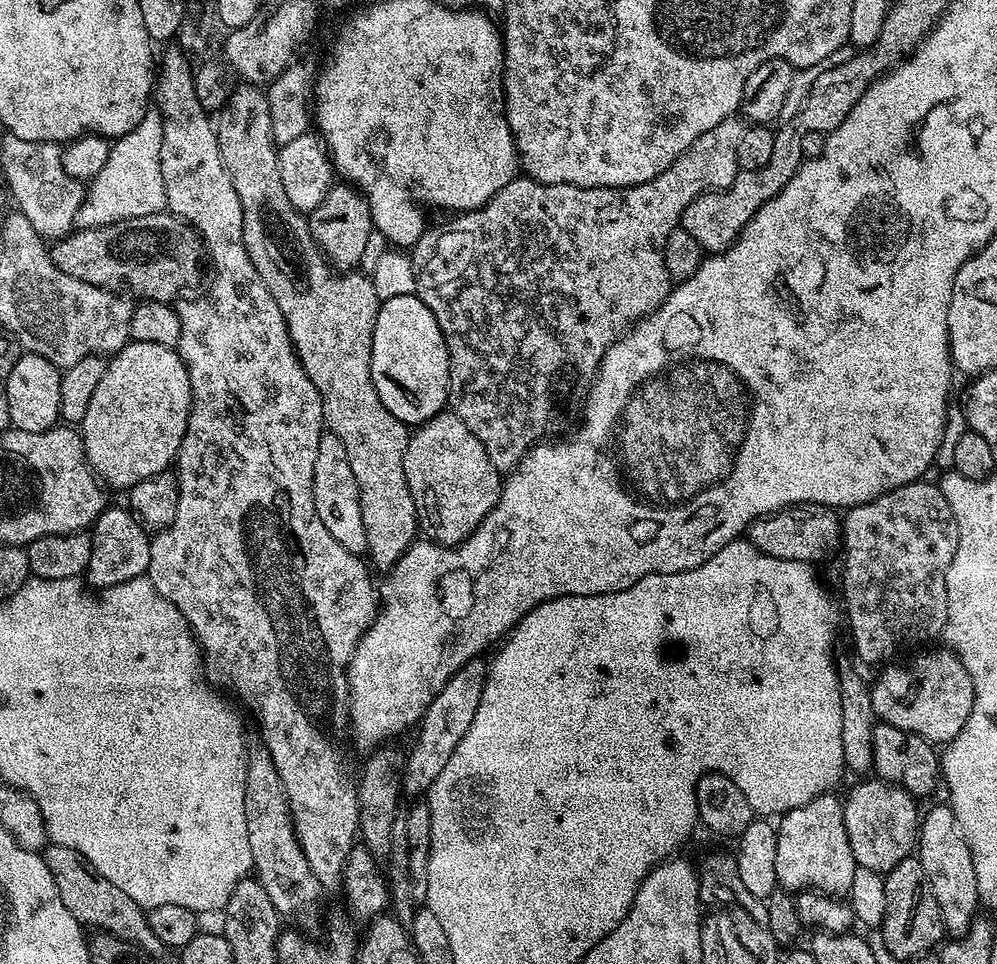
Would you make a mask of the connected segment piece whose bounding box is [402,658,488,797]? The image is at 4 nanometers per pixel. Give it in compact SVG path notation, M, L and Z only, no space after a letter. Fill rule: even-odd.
M480 658L472 660L455 672L424 711L418 725L420 733L403 761L402 792L405 797L423 797L427 793L438 774L442 774L442 766L450 762L450 754L458 750L458 742L462 742L466 730L470 730L470 722L474 722L474 714L478 714L478 702L482 702L482 690L488 677L488 664L482 661Z

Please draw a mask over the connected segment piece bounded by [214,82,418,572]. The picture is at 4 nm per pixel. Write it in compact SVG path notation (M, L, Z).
M244 82L241 85L241 88L234 89L226 96L214 123L226 174L230 174L230 182L234 182L234 194L238 194L238 202L242 202L244 245L250 254L250 262L254 262L262 282L266 282L274 302L278 302L278 310L282 310L292 348L322 398L327 431L342 438L342 446L346 446L346 458L350 458L350 470L354 470L354 482L358 482L360 491L367 555L374 568L376 566L386 572L415 541L418 525L414 498L410 498L404 469L410 428L394 418L386 406L382 406L378 390L374 390L370 370L374 322L382 301L374 290L371 275L360 270L334 270L325 260L324 253L314 242L308 228L305 213L297 212L294 206L290 206L290 198L286 198L286 190L278 174L278 145L272 138L272 111L268 109L268 97L254 83Z

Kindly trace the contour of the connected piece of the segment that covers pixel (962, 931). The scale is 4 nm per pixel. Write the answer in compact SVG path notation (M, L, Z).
M951 807L932 808L925 816L923 813L918 824L918 858L922 862L932 896L938 902L945 933L952 938L964 936L974 923L972 915L978 912L980 895L972 855L960 837Z

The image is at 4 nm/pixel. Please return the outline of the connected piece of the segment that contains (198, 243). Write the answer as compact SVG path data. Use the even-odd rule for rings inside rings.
M167 210L146 214L142 218L114 222L101 228L73 230L53 244L50 248L53 264L58 270L62 270L62 273L90 282L108 292L127 294L132 298L163 304L172 304L181 295L179 292L195 278L196 271L200 268L200 256L202 260L202 241L196 229L181 222Z

